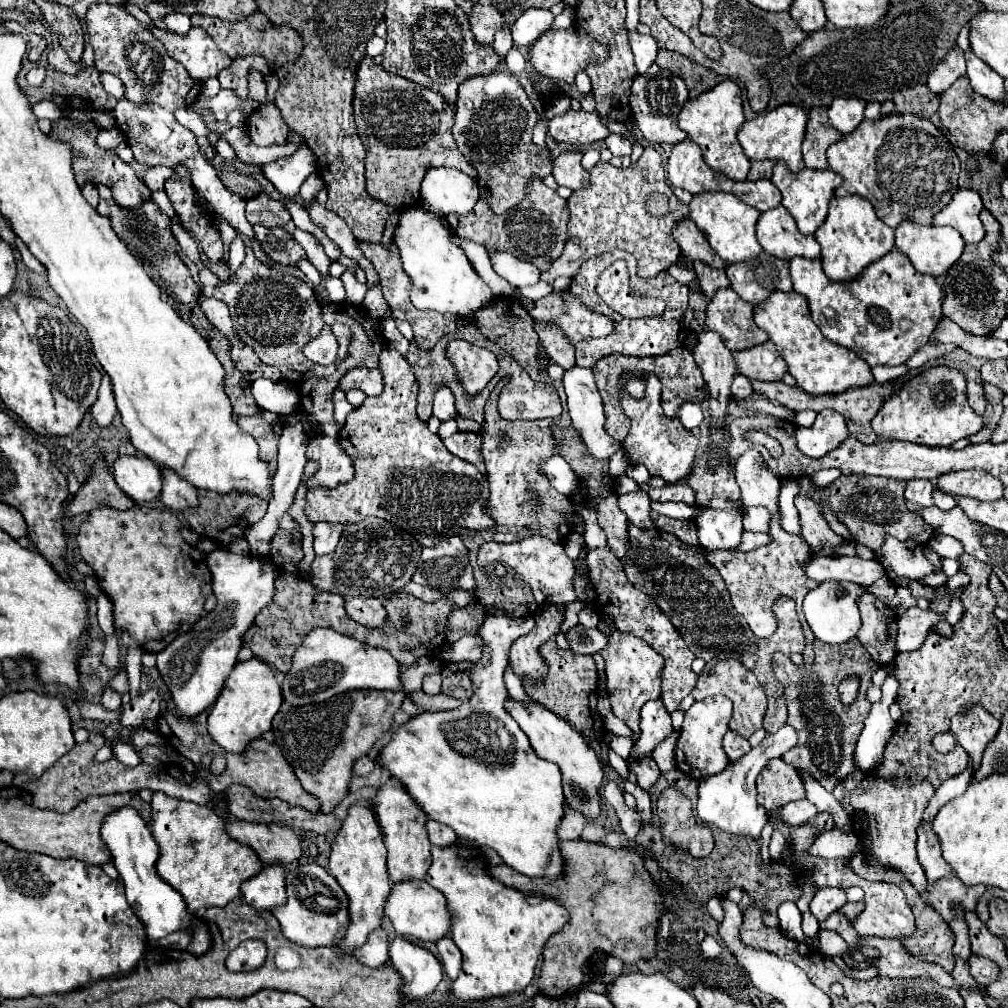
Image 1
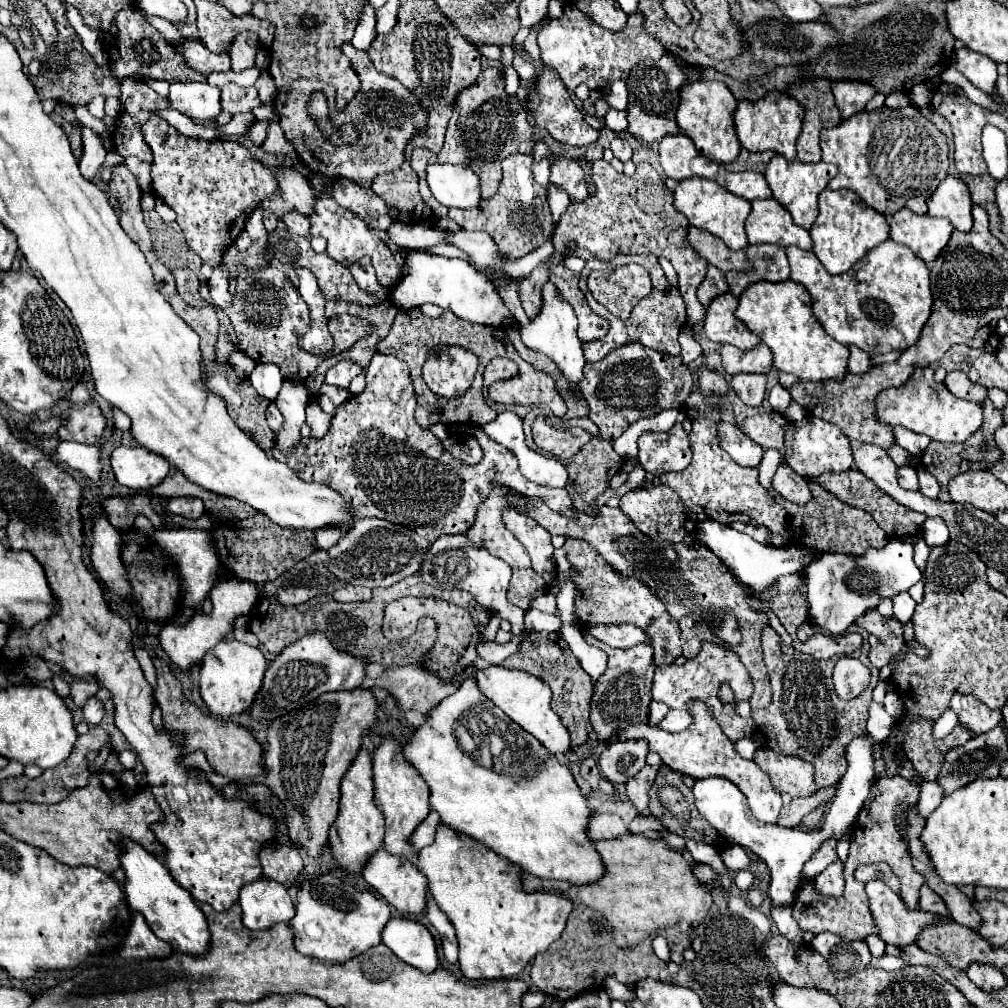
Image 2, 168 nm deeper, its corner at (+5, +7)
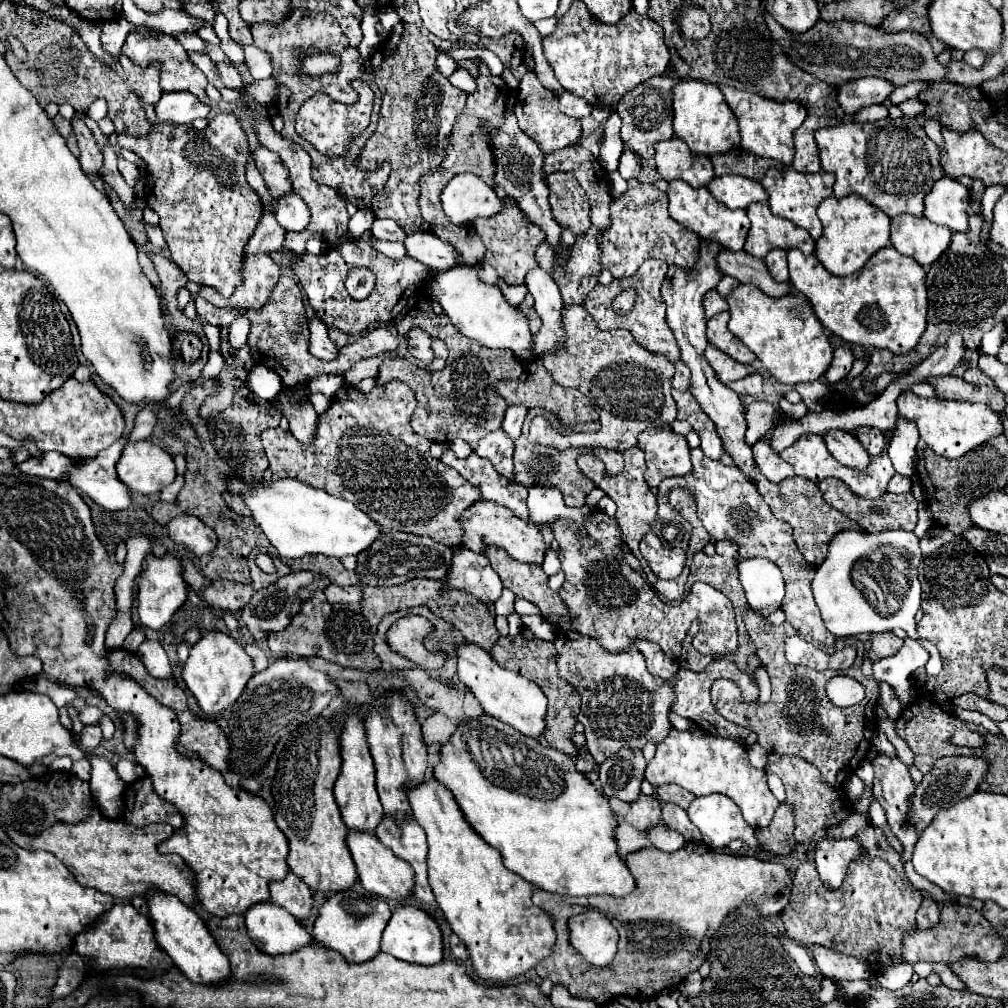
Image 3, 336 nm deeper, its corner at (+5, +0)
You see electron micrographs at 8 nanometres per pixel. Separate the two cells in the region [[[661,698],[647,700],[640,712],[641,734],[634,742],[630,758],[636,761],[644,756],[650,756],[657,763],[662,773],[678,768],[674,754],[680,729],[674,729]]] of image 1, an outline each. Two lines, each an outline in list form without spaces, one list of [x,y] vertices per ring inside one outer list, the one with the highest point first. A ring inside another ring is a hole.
[[[661,698],[647,700],[640,712],[641,734],[634,742],[630,758],[636,761],[644,756],[650,756],[657,744],[664,741],[674,730],[671,724],[671,715],[668,713]]]
[[[675,728],[664,741],[657,744],[656,749],[653,749],[650,754],[650,757],[654,759],[662,773],[678,768],[676,760],[674,760],[678,737],[680,737],[680,729]]]

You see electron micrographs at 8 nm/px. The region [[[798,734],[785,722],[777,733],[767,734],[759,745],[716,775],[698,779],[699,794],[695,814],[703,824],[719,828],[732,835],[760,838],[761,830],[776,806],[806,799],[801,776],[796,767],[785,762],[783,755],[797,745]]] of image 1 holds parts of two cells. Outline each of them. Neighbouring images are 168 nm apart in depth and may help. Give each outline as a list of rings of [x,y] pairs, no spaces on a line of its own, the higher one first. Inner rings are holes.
[[[785,722],[777,733],[767,734],[759,745],[754,746],[749,753],[737,761],[729,761],[727,767],[716,775],[698,779],[699,794],[695,814],[703,824],[719,828],[732,835],[743,835],[760,838],[761,830],[769,819],[765,807],[760,806],[756,791],[756,778],[773,758],[783,758],[786,751],[797,745],[798,734],[789,723]]]
[[[782,758],[767,762],[756,778],[756,791],[760,806],[770,813],[774,812],[776,806],[806,799],[806,790],[798,770]]]

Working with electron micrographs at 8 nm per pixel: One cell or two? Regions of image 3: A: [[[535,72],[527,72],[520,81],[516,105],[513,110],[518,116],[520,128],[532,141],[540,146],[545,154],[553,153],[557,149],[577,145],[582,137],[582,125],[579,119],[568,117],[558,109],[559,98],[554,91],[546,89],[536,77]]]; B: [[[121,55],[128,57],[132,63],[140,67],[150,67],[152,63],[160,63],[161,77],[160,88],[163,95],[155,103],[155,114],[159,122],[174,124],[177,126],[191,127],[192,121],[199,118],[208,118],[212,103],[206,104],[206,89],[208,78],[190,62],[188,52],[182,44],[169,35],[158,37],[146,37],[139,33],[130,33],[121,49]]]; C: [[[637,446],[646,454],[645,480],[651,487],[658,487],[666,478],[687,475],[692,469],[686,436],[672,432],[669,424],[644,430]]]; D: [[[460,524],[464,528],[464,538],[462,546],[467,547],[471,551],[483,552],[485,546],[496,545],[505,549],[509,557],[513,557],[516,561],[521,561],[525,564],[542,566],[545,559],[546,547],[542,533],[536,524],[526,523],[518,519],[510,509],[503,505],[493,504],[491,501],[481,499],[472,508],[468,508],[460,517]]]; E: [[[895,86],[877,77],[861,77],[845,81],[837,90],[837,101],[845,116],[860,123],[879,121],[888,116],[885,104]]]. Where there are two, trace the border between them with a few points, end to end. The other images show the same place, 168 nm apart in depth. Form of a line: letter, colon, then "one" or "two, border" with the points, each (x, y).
A: one
B: two, border (163, 92), (187, 90), (195, 94), (202, 102)
C: one
D: one
E: two, border (884, 102), (864, 106), (850, 117)

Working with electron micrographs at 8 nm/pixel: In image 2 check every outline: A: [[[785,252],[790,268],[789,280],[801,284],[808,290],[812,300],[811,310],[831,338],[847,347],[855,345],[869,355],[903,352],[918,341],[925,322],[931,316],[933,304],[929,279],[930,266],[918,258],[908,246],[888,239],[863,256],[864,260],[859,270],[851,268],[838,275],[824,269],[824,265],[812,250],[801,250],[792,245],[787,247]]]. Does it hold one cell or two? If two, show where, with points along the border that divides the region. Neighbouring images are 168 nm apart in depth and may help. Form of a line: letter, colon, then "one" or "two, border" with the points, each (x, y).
A: one

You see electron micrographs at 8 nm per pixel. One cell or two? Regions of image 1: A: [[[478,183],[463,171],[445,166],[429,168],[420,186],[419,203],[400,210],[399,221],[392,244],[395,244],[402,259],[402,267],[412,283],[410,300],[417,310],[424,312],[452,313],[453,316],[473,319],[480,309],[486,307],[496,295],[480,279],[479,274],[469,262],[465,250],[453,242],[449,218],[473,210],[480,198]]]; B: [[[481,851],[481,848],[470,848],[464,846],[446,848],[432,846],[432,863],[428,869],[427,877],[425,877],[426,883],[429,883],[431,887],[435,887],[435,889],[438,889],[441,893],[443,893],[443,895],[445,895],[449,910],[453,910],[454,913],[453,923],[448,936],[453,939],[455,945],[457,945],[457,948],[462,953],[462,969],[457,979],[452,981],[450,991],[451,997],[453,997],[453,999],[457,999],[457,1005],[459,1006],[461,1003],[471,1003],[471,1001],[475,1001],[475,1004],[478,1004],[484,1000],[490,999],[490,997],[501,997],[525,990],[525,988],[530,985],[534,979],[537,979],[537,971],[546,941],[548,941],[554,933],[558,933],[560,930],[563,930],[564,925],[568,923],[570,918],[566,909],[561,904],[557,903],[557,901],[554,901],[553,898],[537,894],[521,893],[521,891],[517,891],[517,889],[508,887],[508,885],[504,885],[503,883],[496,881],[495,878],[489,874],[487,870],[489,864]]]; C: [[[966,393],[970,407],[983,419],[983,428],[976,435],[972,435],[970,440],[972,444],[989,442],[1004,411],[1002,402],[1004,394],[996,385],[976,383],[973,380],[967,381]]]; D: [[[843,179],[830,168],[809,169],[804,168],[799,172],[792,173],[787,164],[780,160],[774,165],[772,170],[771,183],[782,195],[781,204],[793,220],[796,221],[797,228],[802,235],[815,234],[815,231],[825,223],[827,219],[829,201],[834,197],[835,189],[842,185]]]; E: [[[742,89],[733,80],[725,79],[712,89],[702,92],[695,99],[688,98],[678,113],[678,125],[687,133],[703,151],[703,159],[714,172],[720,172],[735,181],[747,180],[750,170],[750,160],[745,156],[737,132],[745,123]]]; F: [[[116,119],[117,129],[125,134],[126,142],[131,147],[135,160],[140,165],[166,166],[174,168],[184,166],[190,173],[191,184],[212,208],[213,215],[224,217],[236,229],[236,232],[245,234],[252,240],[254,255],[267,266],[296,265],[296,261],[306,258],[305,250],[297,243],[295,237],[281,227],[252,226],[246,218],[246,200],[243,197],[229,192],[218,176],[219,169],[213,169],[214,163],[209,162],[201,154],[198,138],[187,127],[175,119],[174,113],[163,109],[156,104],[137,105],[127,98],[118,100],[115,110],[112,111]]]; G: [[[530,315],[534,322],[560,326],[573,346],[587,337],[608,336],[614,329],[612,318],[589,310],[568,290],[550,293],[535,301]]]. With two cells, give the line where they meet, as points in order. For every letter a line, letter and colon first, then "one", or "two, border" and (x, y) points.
A: two, border (419, 203), (426, 210), (436, 212), (448, 219)
B: one
C: two, border (983, 383), (986, 405), (982, 416)
D: one
E: one
F: two, border (253, 226), (252, 229), (260, 247), (265, 255), (275, 264)
G: one

